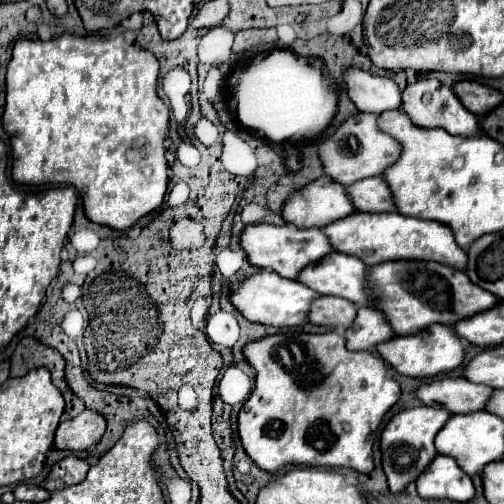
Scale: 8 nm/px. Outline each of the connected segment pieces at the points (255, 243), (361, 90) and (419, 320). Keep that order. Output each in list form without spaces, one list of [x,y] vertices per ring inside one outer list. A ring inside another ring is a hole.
[[[258,223],[258,225],[248,225],[242,231],[240,243],[252,265],[258,265],[258,267],[264,267],[270,271],[278,271],[286,279],[296,279],[304,267],[318,263],[320,259],[324,259],[326,255],[330,255],[334,251],[330,239],[326,237],[326,233],[320,227],[298,229],[294,225],[278,227],[278,225]]]
[[[350,67],[346,71],[346,85],[348,85],[348,95],[354,101],[354,105],[362,111],[362,113],[374,113],[380,115],[382,111],[392,111],[392,109],[400,109],[402,107],[402,91],[396,85],[394,79],[390,77],[374,77],[362,69]]]
[[[422,261],[380,263],[378,267],[370,267],[370,287],[374,287],[378,307],[392,323],[396,335],[416,335],[434,323],[454,325],[496,307],[500,301],[494,299],[490,291],[482,291],[476,283],[470,283],[464,271]]]

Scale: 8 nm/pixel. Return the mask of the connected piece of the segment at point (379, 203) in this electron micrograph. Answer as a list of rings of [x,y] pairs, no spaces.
[[[368,177],[346,187],[356,211],[390,213],[396,211],[392,191],[382,177]]]

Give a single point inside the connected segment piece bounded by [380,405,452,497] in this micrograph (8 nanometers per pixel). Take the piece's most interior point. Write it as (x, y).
(407, 444)

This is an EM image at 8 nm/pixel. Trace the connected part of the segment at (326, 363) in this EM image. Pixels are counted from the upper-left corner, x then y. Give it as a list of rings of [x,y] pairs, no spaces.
[[[328,331],[328,333],[320,333],[320,335],[310,335],[310,333],[278,333],[272,337],[264,337],[258,341],[252,341],[244,347],[244,355],[248,359],[248,363],[254,367],[256,371],[256,387],[250,395],[250,399],[242,405],[240,413],[238,413],[238,435],[242,439],[242,445],[246,449],[246,453],[250,455],[250,459],[264,471],[268,473],[278,473],[282,469],[286,469],[288,465],[304,465],[304,467],[348,467],[354,469],[358,473],[372,473],[374,471],[374,435],[380,427],[380,423],[384,421],[386,413],[390,411],[390,407],[400,399],[402,391],[396,379],[392,379],[388,375],[388,367],[384,363],[382,357],[370,353],[370,351],[348,351],[346,349],[346,337],[340,335],[338,331]]]

